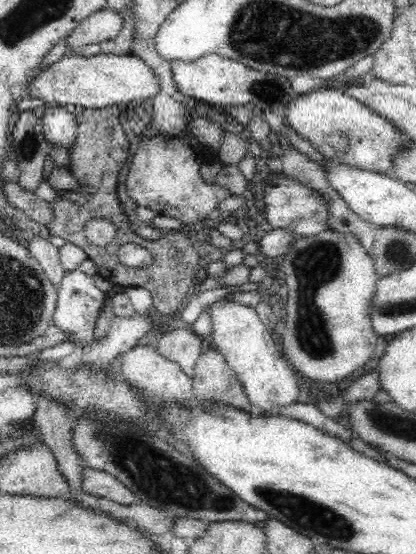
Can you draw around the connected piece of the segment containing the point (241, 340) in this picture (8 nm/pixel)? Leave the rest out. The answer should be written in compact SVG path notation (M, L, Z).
M219 300L211 304L211 318L214 349L222 354L227 365L236 374L254 411L274 411L302 400L303 395L298 389L294 371L290 371L291 365L276 350L272 335L260 322L252 306Z

